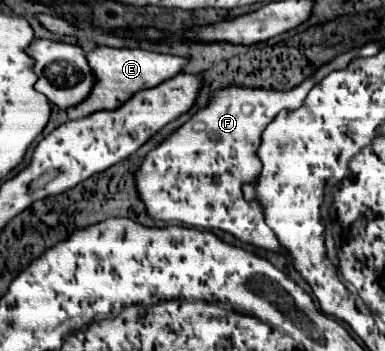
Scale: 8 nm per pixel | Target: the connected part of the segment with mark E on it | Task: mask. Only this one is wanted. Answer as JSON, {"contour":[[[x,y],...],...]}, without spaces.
{"contour":[[[96,47],[94,51],[88,51],[86,61],[88,61],[96,81],[92,85],[90,95],[82,103],[66,109],[70,119],[80,119],[80,117],[86,117],[100,109],[120,107],[122,103],[126,103],[126,99],[130,99],[130,95],[134,95],[142,89],[156,87],[158,83],[178,75],[186,65],[186,59],[182,59],[182,57],[152,53],[152,51],[144,51],[144,49],[112,49],[112,47]]]}

